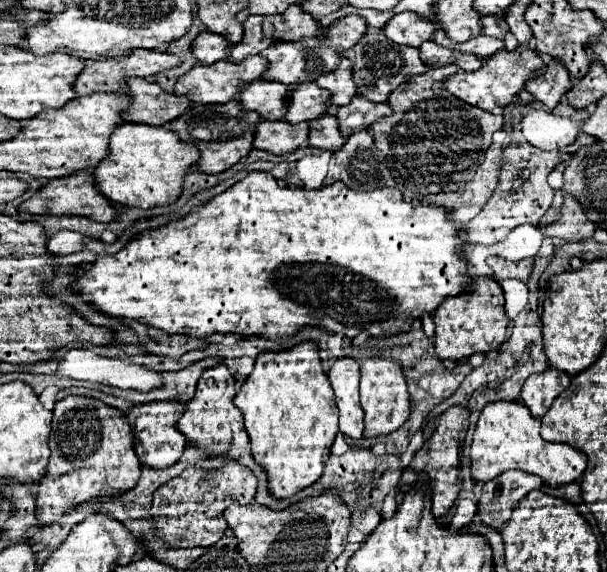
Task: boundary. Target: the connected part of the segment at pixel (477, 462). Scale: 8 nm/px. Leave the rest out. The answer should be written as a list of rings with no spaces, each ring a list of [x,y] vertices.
[[[493,401],[481,411],[473,445],[471,445],[471,475],[477,483],[487,483],[507,469],[523,469],[543,479],[549,487],[569,485],[579,481],[585,467],[587,455],[567,443],[549,443],[539,435],[541,419],[533,417],[529,409],[519,401]]]

